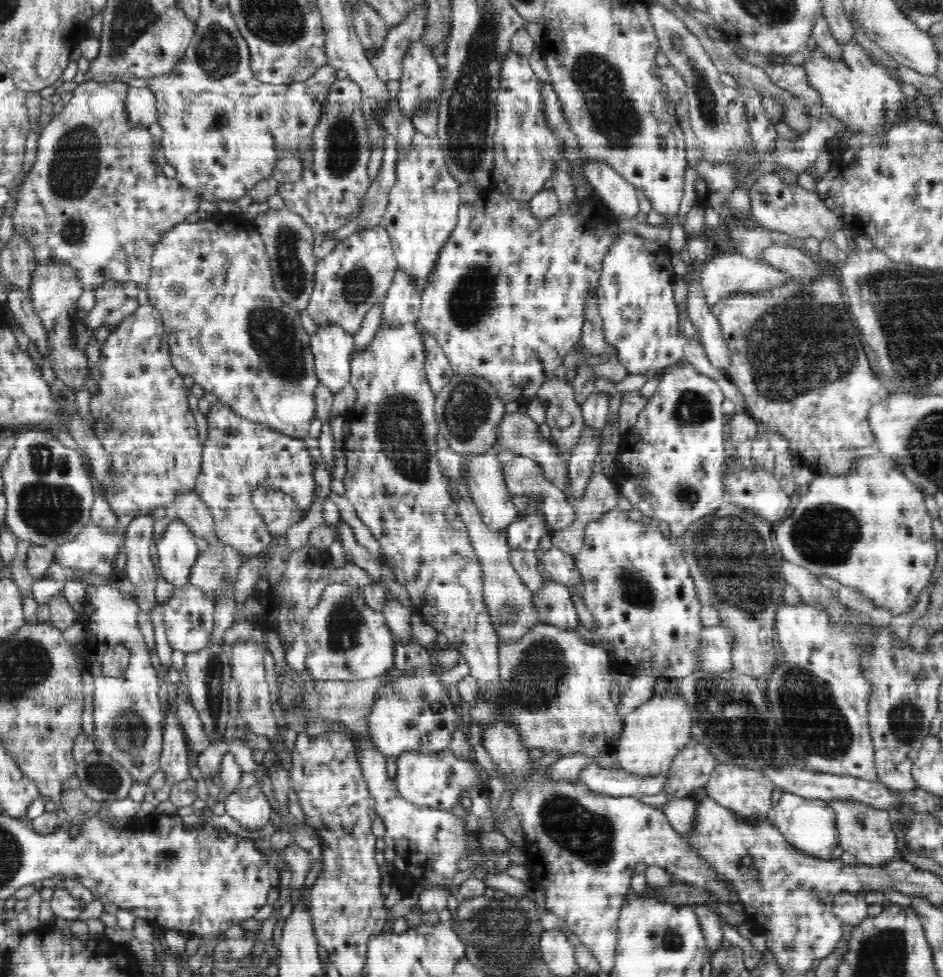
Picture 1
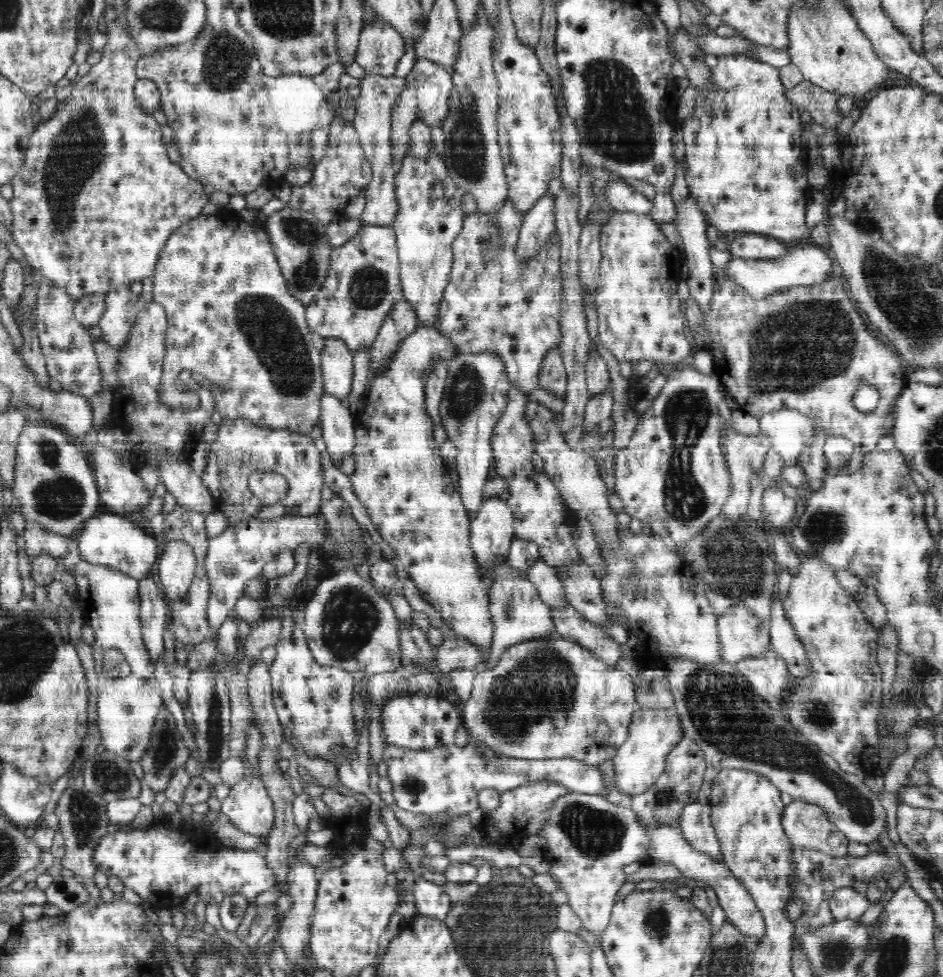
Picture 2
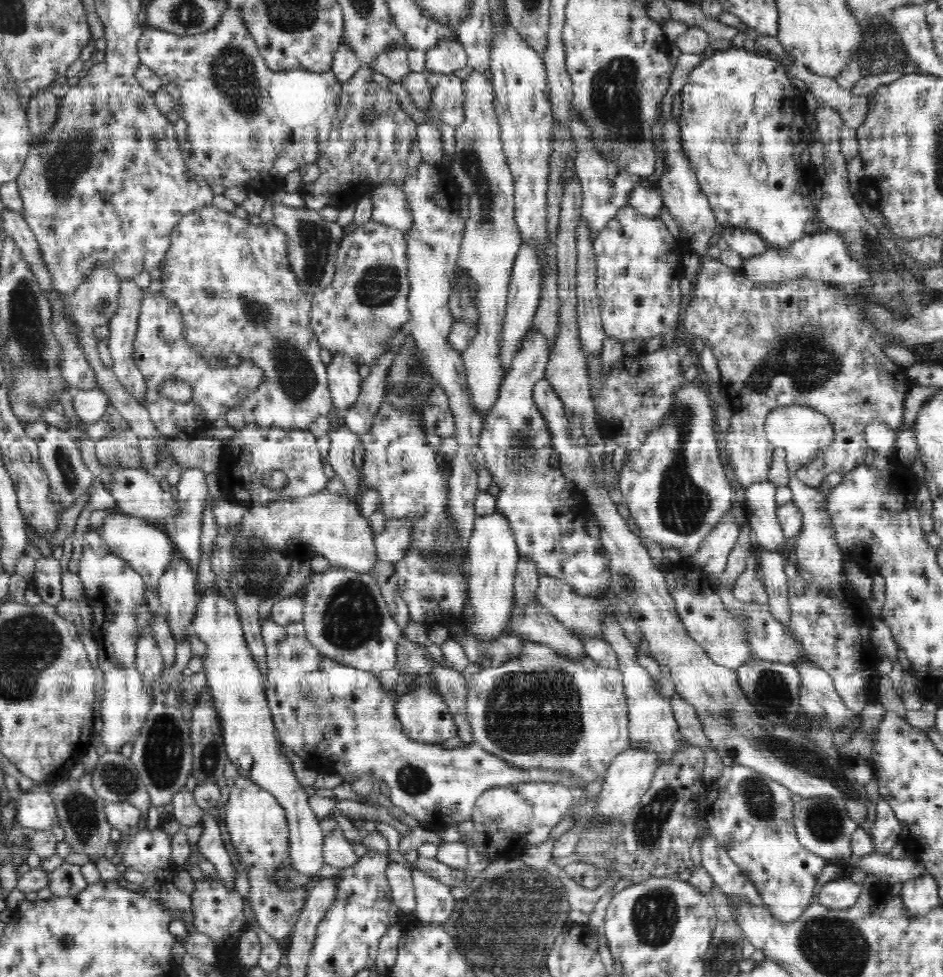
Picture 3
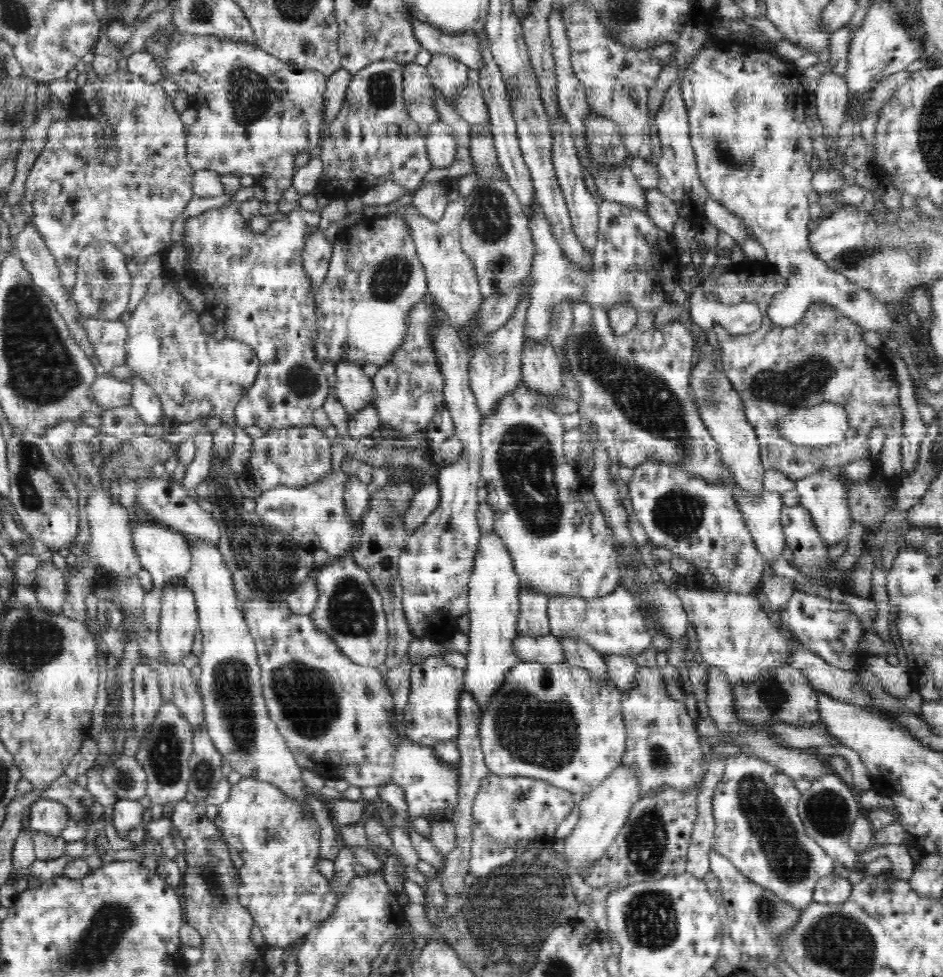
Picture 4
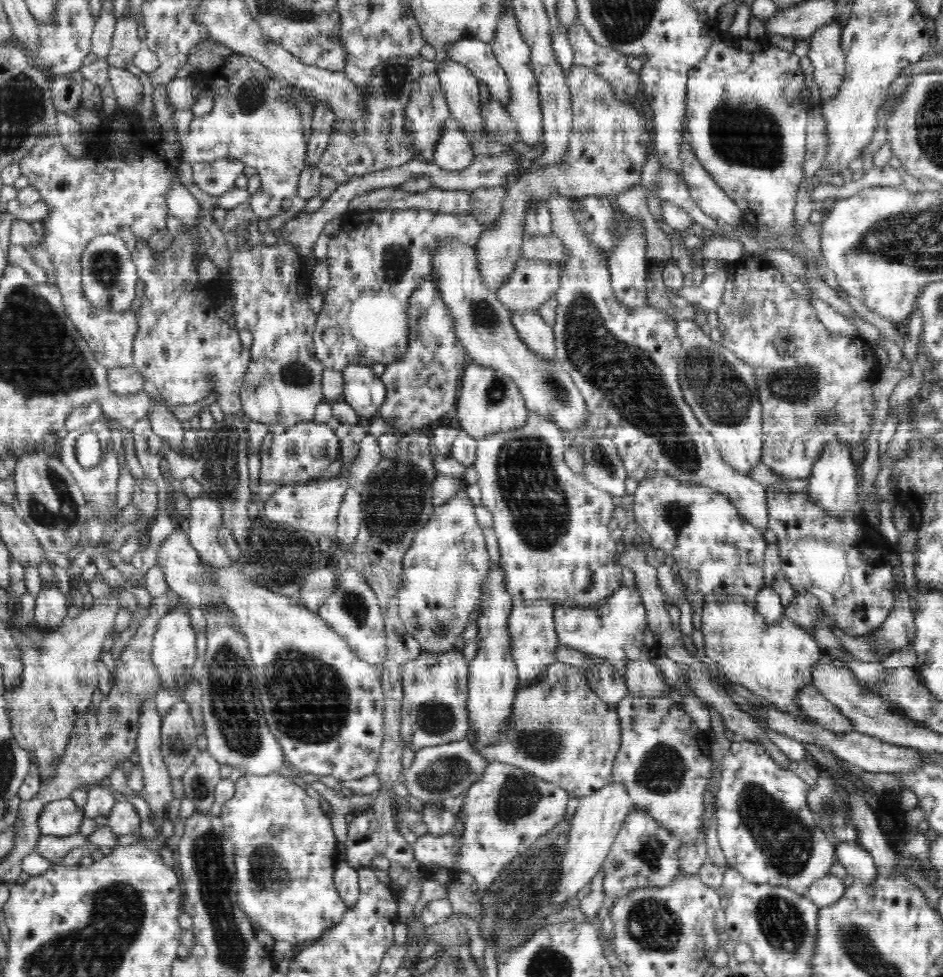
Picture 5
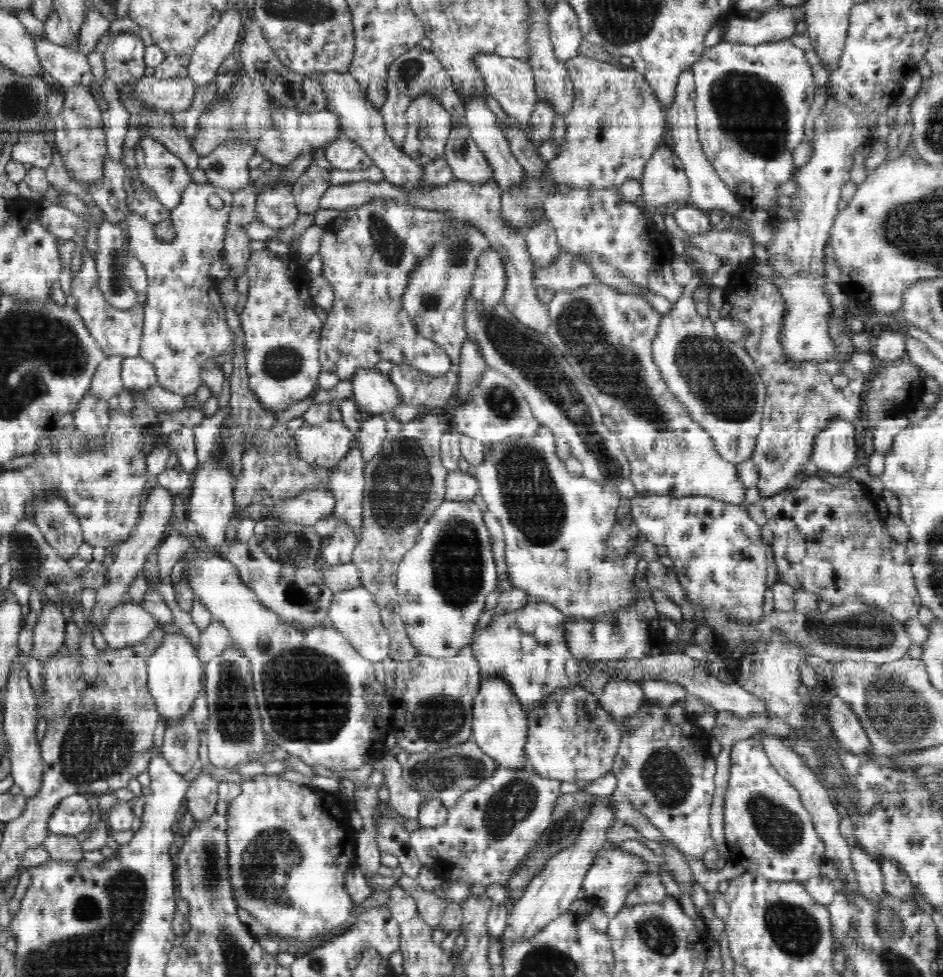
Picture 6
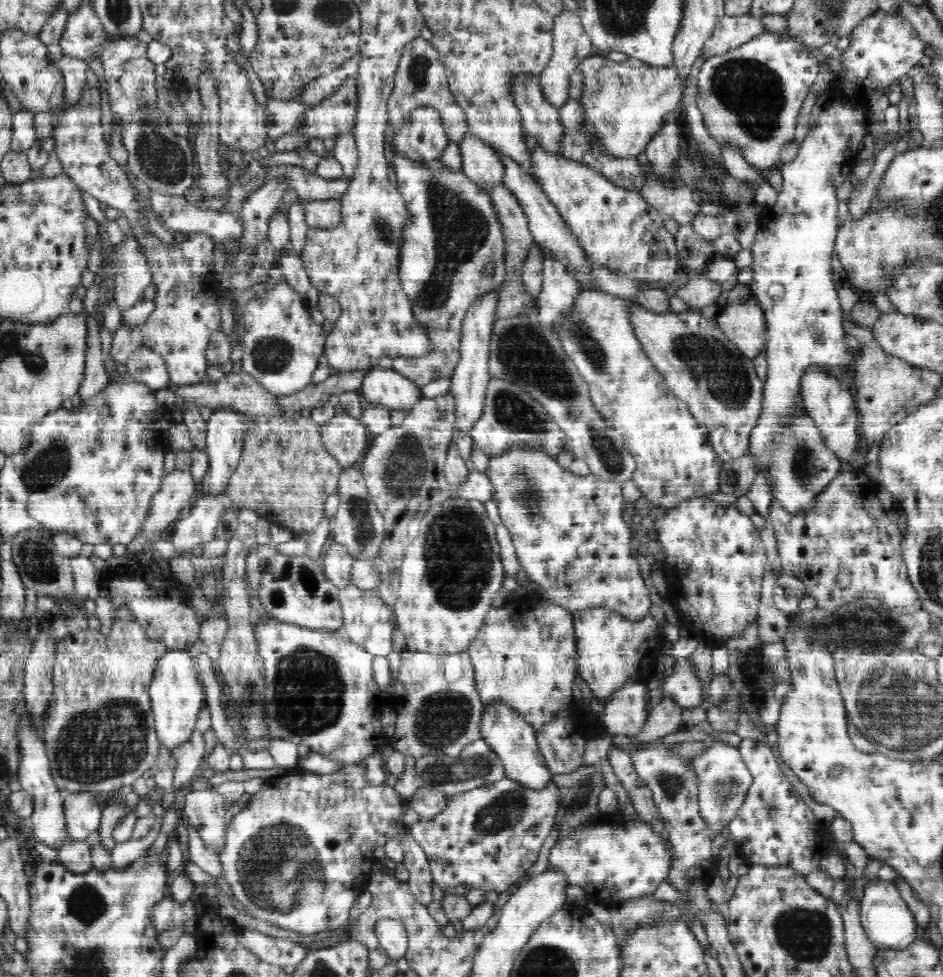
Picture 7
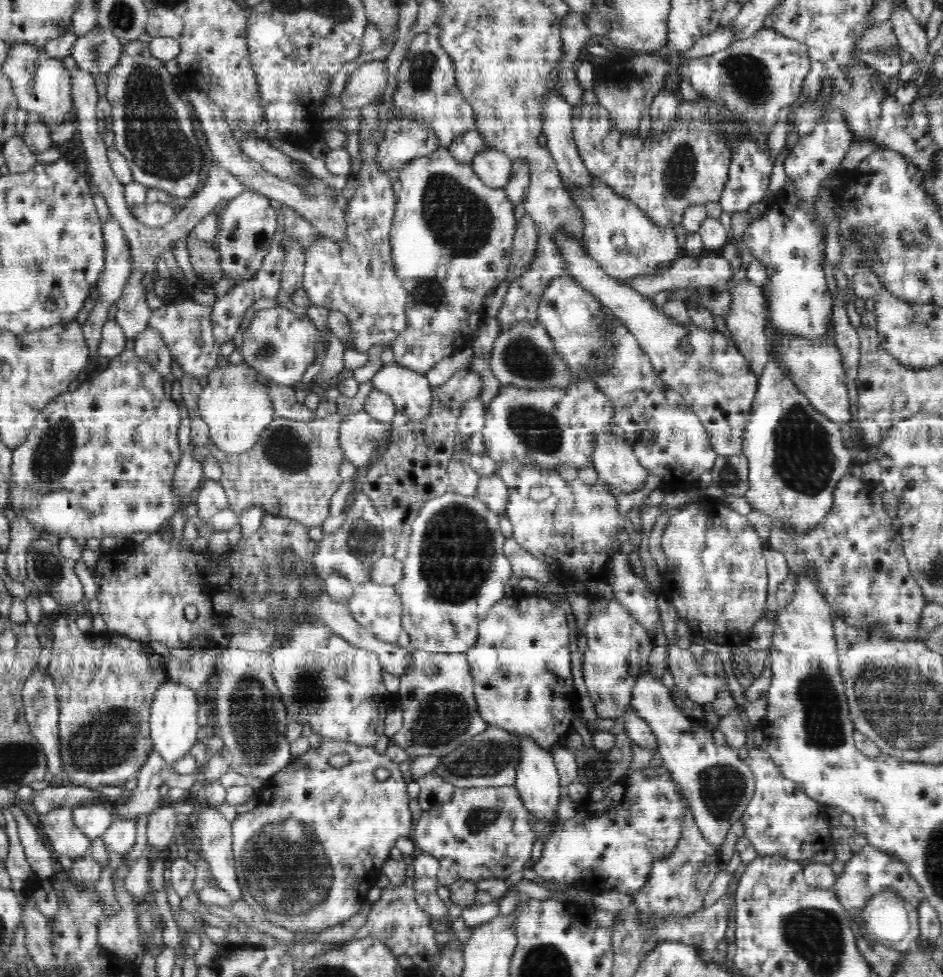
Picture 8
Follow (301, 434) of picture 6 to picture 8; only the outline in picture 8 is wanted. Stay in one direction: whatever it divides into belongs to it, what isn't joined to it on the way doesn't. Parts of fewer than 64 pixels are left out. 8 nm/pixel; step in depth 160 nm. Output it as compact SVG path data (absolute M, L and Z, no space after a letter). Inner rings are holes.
M364 410L344 417L339 439L343 459L356 468L370 464L383 448L392 428L391 423L384 425L372 419Z

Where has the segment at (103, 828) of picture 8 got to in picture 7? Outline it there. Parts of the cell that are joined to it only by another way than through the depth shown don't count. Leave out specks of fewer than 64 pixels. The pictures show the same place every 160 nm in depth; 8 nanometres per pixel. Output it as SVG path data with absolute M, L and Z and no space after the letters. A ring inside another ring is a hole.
M91 793L64 794L63 809L68 837L85 841L91 832L100 828L102 808Z

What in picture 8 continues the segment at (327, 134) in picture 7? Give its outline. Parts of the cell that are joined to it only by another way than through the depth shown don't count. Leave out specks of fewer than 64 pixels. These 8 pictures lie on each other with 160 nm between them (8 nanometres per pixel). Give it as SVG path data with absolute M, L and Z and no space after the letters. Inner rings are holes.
M386 60L362 63L348 77L340 95L340 104L346 110L363 107L382 96L386 88Z

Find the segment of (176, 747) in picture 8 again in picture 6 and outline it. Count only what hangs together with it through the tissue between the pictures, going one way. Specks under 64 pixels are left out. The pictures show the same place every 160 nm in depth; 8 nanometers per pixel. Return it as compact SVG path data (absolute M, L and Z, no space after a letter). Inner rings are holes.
M182 633L165 636L162 644L148 658L147 685L166 726L170 726L174 719L190 713L194 699L204 694L205 683L202 673L202 664L196 648Z

